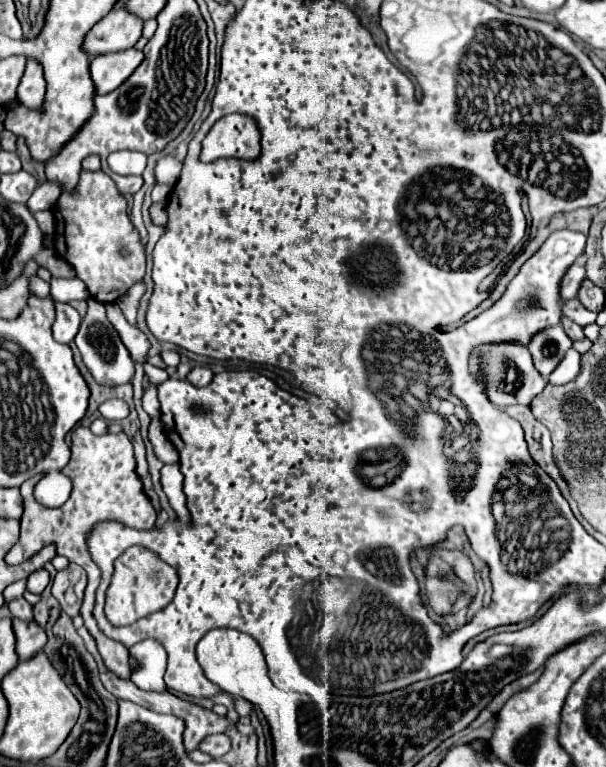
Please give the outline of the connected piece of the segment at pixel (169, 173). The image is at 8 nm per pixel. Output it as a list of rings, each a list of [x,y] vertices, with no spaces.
[[[164,155],[164,157],[158,159],[158,163],[156,163],[156,167],[154,167],[156,183],[172,185],[172,183],[176,183],[176,179],[180,177],[180,171],[182,171],[182,161],[178,161],[178,159],[172,157],[172,155]]]

